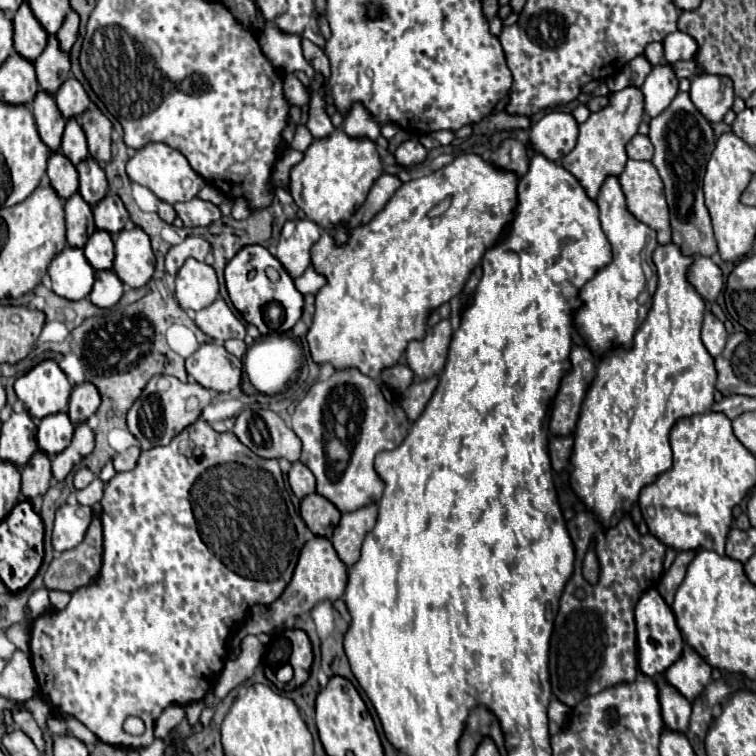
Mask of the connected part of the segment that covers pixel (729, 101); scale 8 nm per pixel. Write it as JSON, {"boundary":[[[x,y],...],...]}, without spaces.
{"boundary":[[[697,75],[691,81],[691,101],[709,123],[723,121],[723,115],[733,105],[733,87],[727,77]]]}

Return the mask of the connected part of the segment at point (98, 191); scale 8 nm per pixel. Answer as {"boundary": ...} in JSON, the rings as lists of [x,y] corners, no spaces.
{"boundary":[[[87,157],[83,163],[79,163],[77,173],[79,173],[79,193],[81,193],[81,197],[91,207],[97,205],[107,195],[107,179],[105,179],[103,169],[91,157]]]}

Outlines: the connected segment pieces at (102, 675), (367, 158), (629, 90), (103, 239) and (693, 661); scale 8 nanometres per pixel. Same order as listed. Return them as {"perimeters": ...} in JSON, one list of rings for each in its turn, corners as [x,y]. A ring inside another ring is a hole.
{"perimeters":[[[[199,419],[197,423],[193,423],[191,427],[181,431],[177,437],[173,437],[173,441],[169,445],[141,451],[141,457],[139,457],[135,469],[117,473],[105,485],[105,495],[101,499],[101,507],[103,507],[103,515],[101,515],[101,521],[103,521],[103,567],[101,567],[99,583],[91,585],[91,587],[81,587],[79,591],[75,591],[71,595],[71,601],[63,611],[49,611],[49,613],[37,617],[31,625],[29,649],[31,649],[33,671],[37,675],[39,693],[53,707],[53,711],[59,715],[65,713],[65,715],[75,717],[79,723],[83,723],[89,731],[93,731],[107,745],[141,749],[141,747],[147,747],[153,743],[153,739],[155,739],[153,725],[165,707],[169,707],[173,703],[185,707],[189,703],[205,699],[207,693],[211,691],[211,687],[217,683],[217,679],[221,675],[221,667],[225,665],[225,661],[229,657],[227,643],[229,643],[233,629],[243,621],[245,611],[249,607],[253,607],[255,603],[269,605],[283,593],[283,589],[291,581],[299,551],[305,545],[301,523],[297,521],[297,525],[295,525],[295,521],[291,517],[289,491],[283,485],[285,485],[283,473],[281,473],[279,463],[275,459],[267,461],[267,459],[259,459],[257,455],[251,455],[251,451],[233,433],[217,433],[203,419]],[[131,715],[143,719],[143,723],[145,723],[145,733],[139,737],[133,737],[123,731],[123,723]]],[[[337,127],[325,139],[313,139],[313,143],[303,153],[303,159],[291,169],[289,191],[293,201],[305,215],[333,231],[341,221],[347,221],[367,197],[371,183],[383,173],[381,157],[377,145],[367,137],[349,137],[341,127]]],[[[625,87],[623,91],[609,93],[609,107],[599,113],[591,113],[591,117],[579,125],[579,139],[575,149],[561,159],[561,165],[579,181],[589,199],[597,199],[601,185],[607,177],[619,177],[627,163],[625,145],[637,133],[639,123],[645,119],[643,115],[643,95],[637,87]]],[[[95,231],[85,245],[85,259],[95,271],[107,271],[113,267],[113,241],[107,231]]],[[[685,647],[681,659],[665,671],[665,681],[675,687],[687,701],[695,701],[711,681],[711,667],[695,651]]]]}

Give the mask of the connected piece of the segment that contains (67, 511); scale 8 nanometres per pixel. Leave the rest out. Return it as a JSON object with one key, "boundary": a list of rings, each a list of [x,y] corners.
{"boundary":[[[69,505],[59,507],[53,529],[55,551],[61,553],[79,545],[89,529],[89,523],[91,523],[91,507],[77,507],[77,509]]]}

